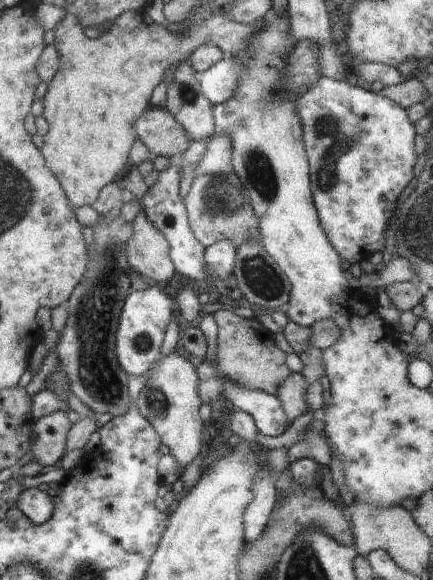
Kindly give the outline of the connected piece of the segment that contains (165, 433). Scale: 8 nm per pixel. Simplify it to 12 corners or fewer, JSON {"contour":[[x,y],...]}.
{"contour":[[161,357],[135,405],[182,470],[199,456],[195,366]]}

